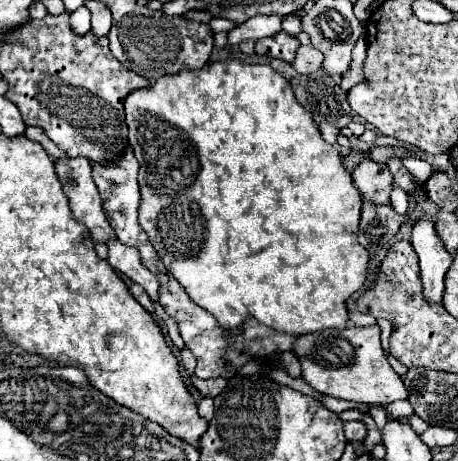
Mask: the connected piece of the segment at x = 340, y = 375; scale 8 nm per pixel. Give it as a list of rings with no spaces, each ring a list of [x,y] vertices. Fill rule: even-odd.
[[[349,326],[343,330],[327,328],[323,332],[309,332],[307,336],[299,336],[293,344],[293,354],[301,362],[303,380],[317,392],[353,400],[363,404],[391,404],[395,400],[405,400],[407,390],[403,380],[395,374],[391,364],[387,362],[381,342],[379,342],[379,326]]]

